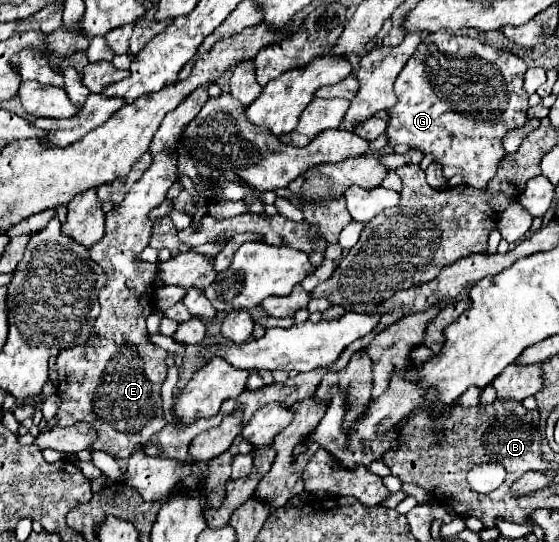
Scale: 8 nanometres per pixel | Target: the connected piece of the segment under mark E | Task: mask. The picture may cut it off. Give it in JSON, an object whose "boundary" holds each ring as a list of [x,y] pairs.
{"boundary":[[[208,86],[197,88],[181,102],[181,106],[163,118],[149,146],[155,156],[153,164],[139,178],[139,182],[133,184],[131,192],[115,206],[115,210],[107,214],[103,238],[89,248],[89,256],[107,274],[107,286],[99,292],[101,314],[93,326],[95,340],[91,344],[61,350],[57,356],[57,394],[61,398],[57,412],[59,424],[71,426],[75,422],[89,422],[97,430],[97,442],[93,450],[117,454],[119,458],[129,458],[167,424],[161,410],[161,384],[167,374],[167,352],[149,340],[145,326],[147,316],[151,316],[155,310],[153,282],[157,266],[143,262],[137,256],[151,238],[153,224],[147,218],[149,210],[165,200],[167,190],[177,178],[177,160],[169,152],[177,148],[177,138],[181,138],[185,124],[197,116],[201,106],[209,99]]]}

